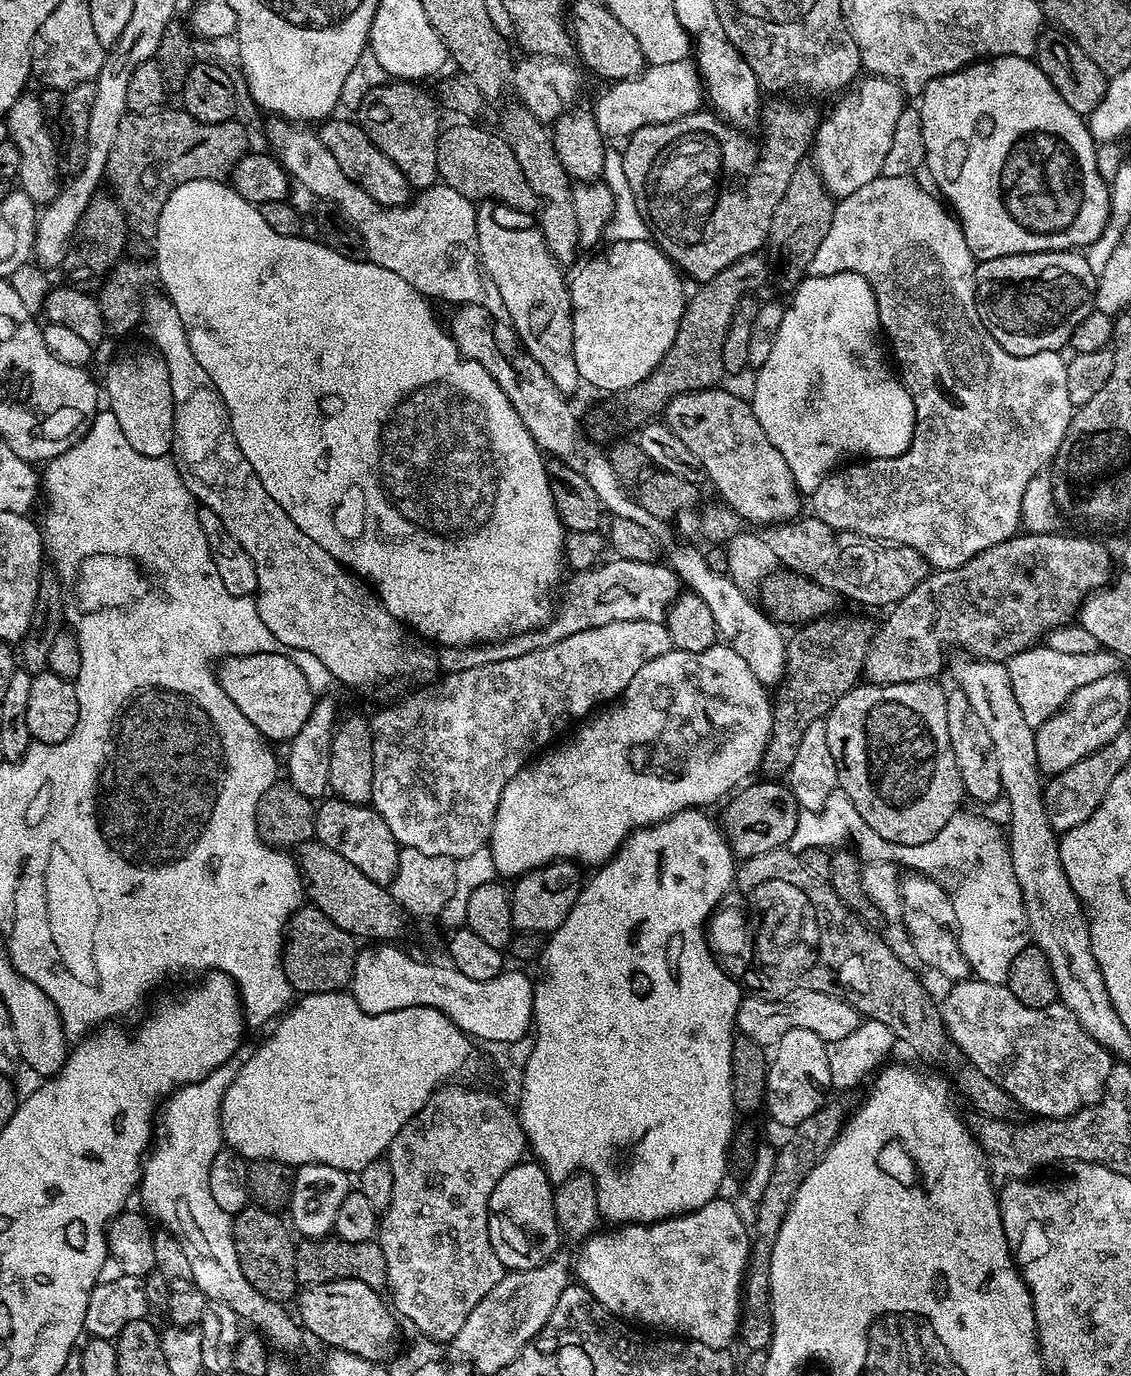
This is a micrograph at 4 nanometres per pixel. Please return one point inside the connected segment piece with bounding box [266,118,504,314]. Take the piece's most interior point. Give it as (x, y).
(432, 241)

